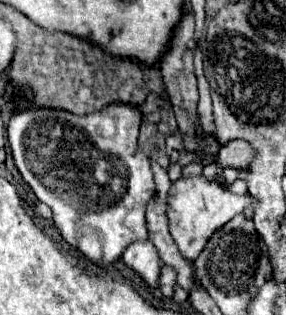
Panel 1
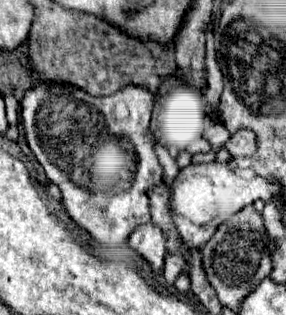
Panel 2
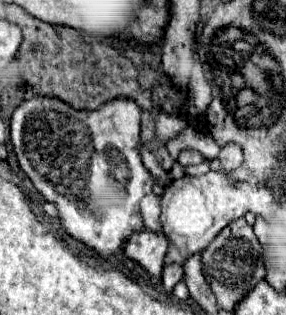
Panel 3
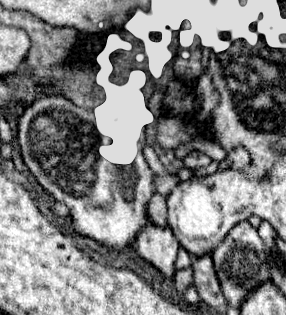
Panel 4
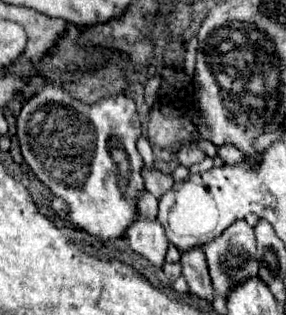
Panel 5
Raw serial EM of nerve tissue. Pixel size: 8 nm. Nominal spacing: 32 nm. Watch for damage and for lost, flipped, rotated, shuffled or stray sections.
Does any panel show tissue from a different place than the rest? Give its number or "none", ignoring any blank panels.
none

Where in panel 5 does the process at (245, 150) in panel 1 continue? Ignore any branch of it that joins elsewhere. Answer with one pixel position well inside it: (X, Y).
(229, 153)

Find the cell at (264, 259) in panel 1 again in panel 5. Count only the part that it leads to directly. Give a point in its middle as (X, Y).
(231, 258)

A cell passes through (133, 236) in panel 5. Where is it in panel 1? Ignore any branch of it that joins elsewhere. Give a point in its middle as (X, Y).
(143, 256)

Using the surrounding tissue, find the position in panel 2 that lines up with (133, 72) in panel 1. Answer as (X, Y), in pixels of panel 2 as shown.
(147, 58)

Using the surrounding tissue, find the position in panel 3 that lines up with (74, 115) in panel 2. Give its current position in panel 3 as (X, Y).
(60, 133)

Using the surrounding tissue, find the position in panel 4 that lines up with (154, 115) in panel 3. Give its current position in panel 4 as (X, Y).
(159, 121)

